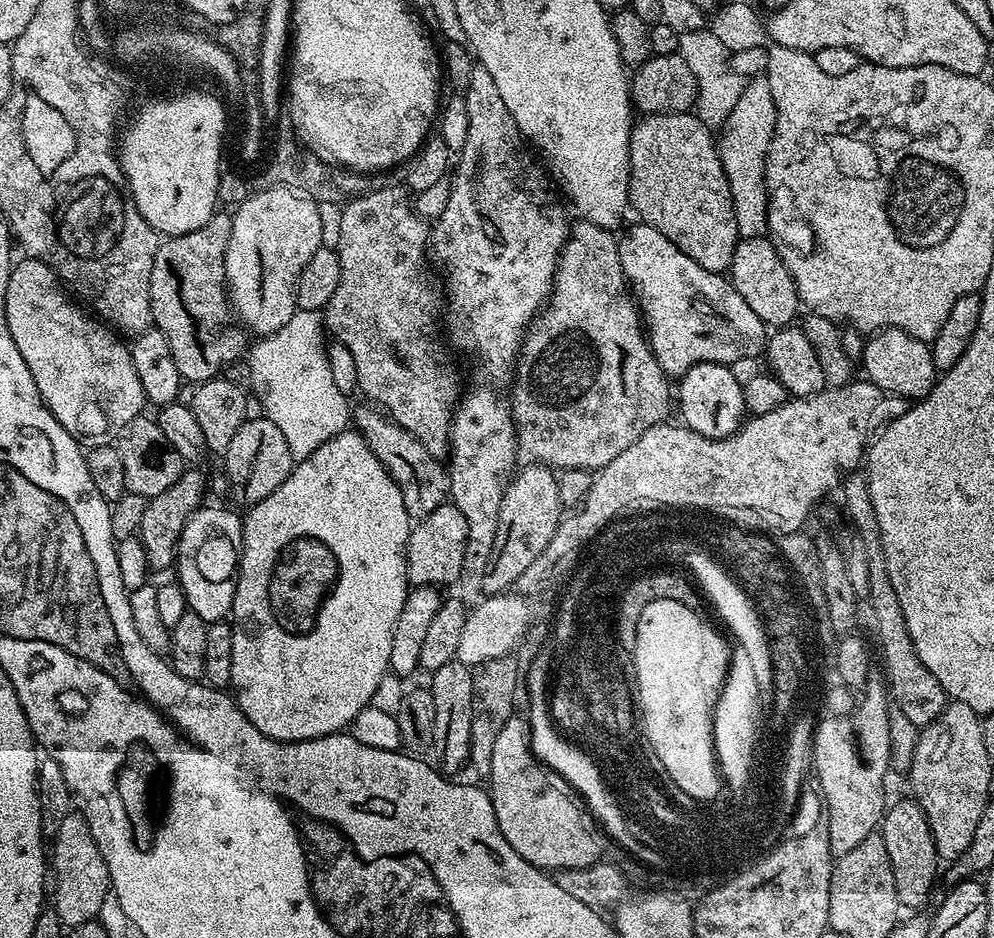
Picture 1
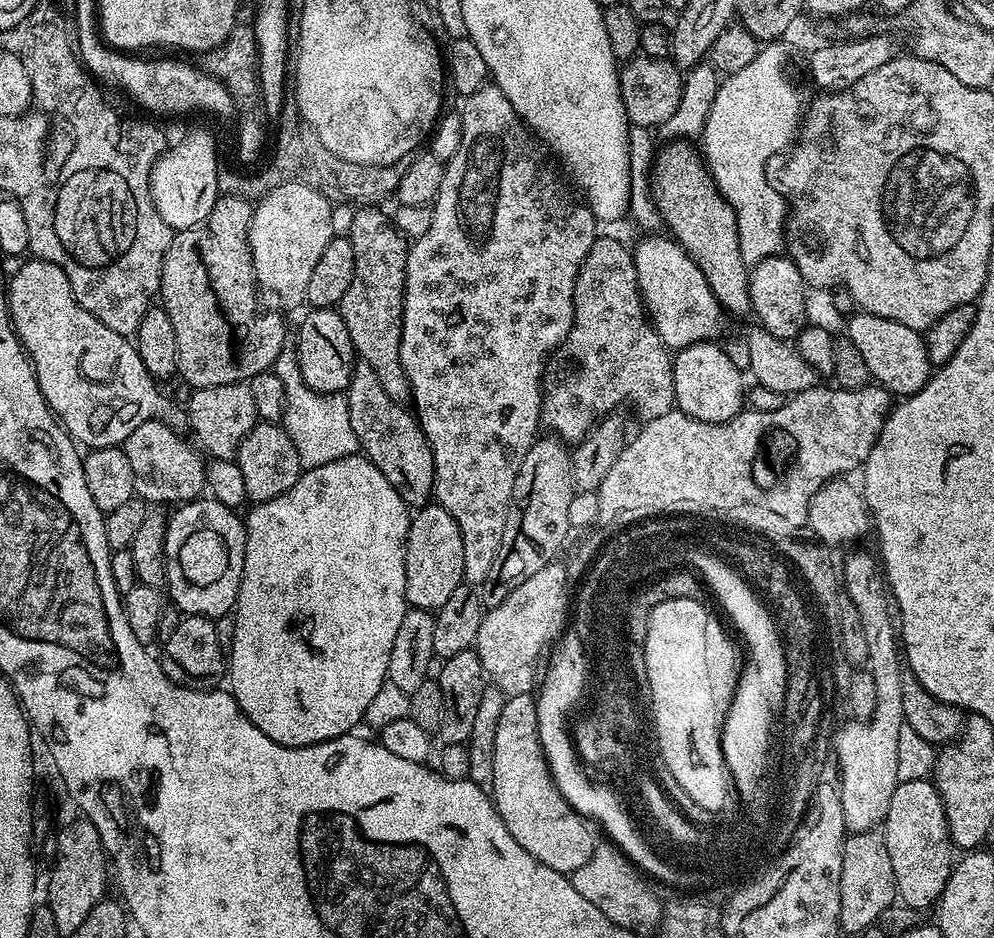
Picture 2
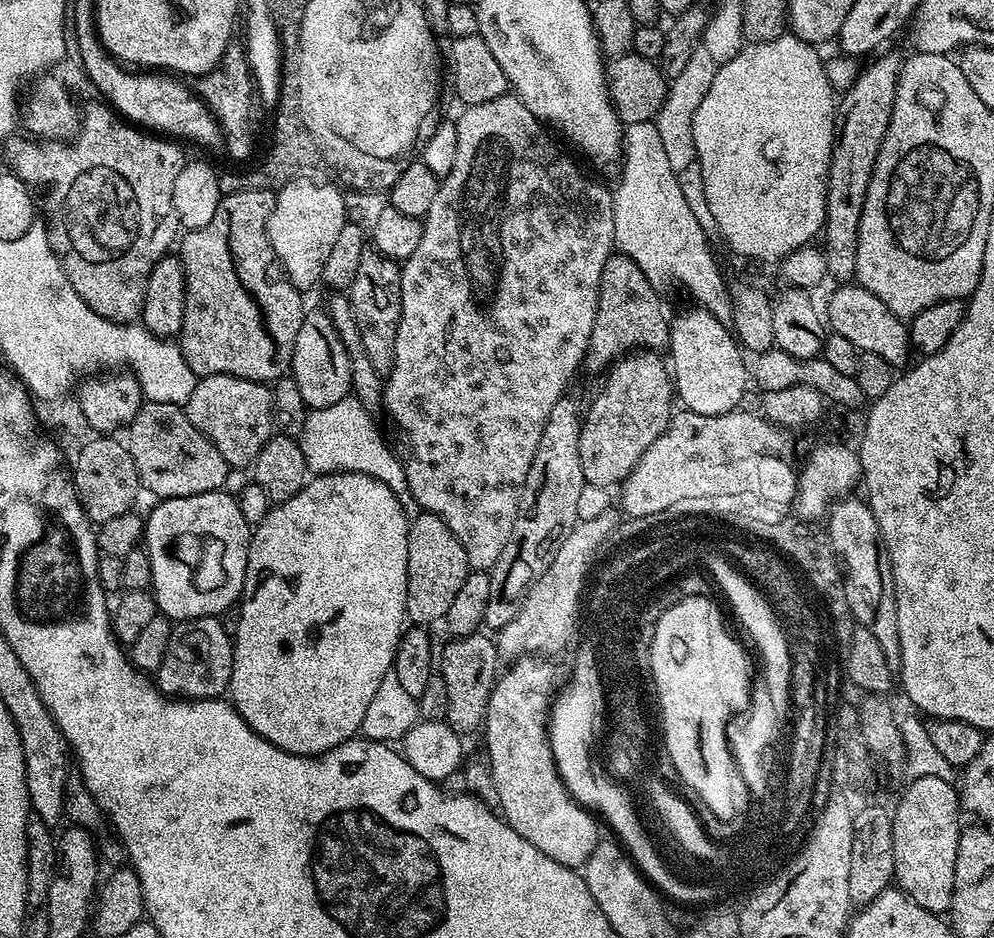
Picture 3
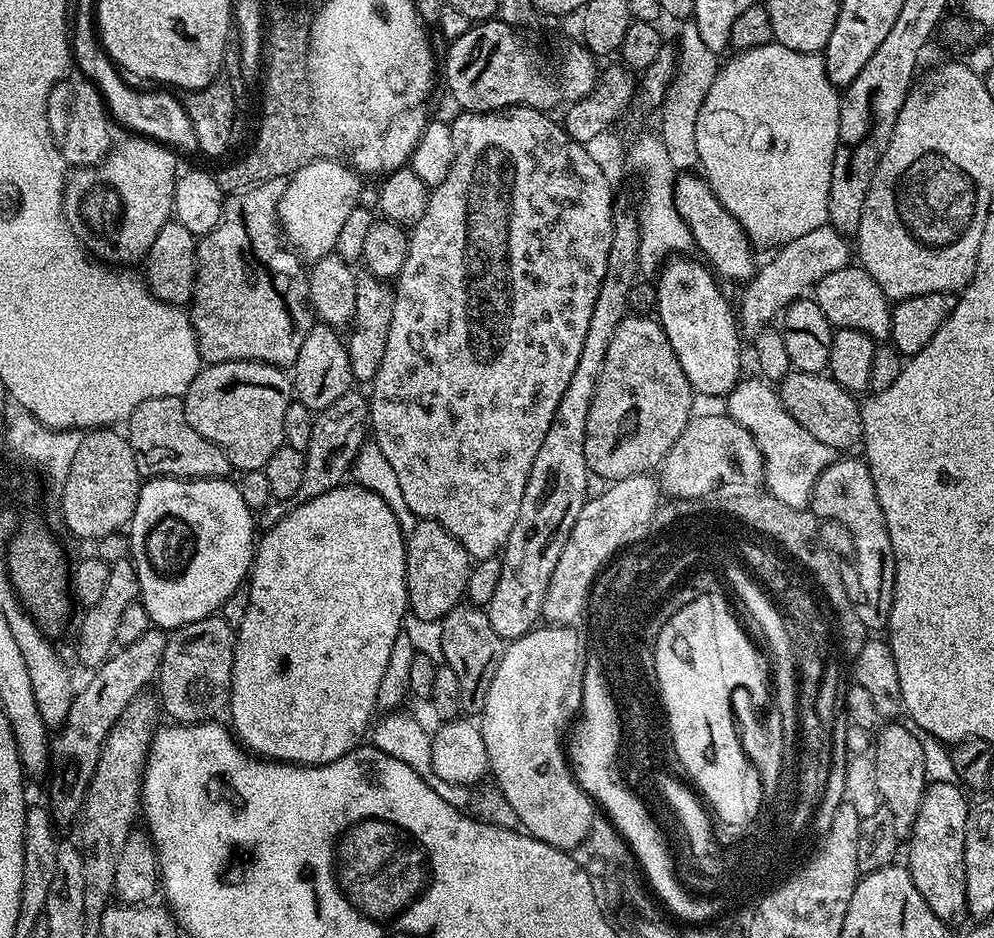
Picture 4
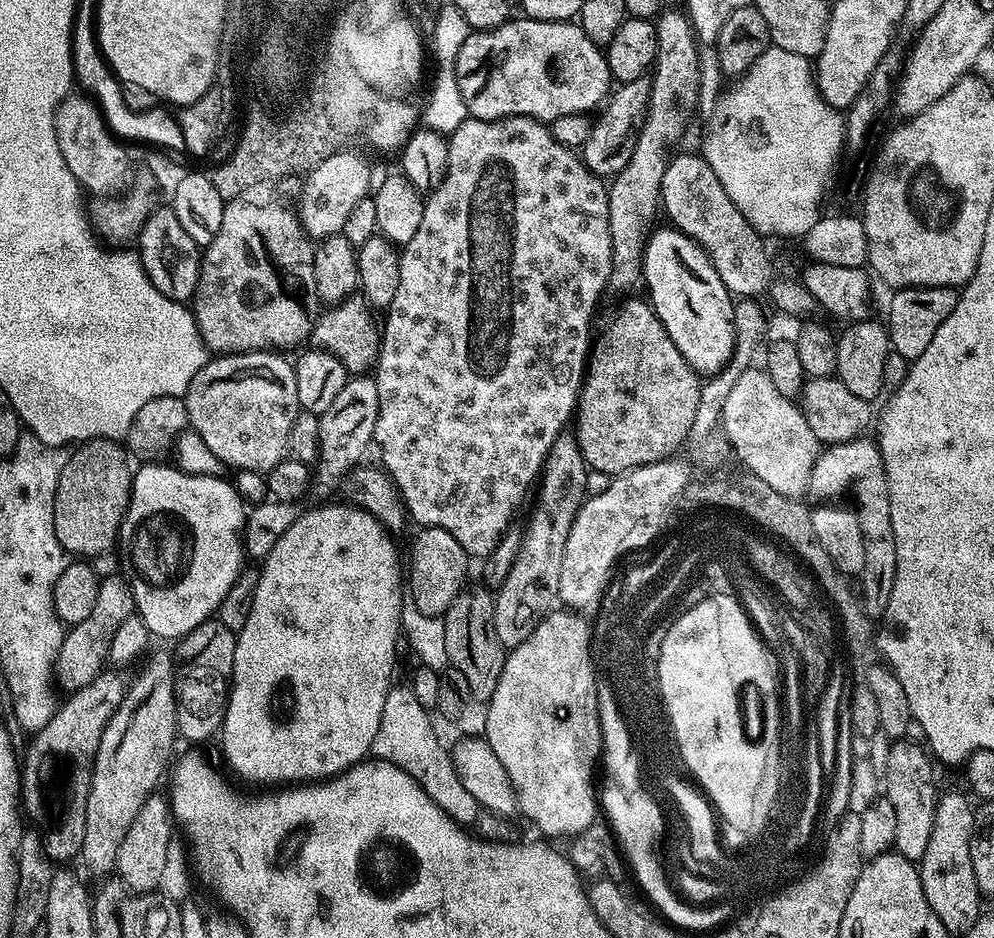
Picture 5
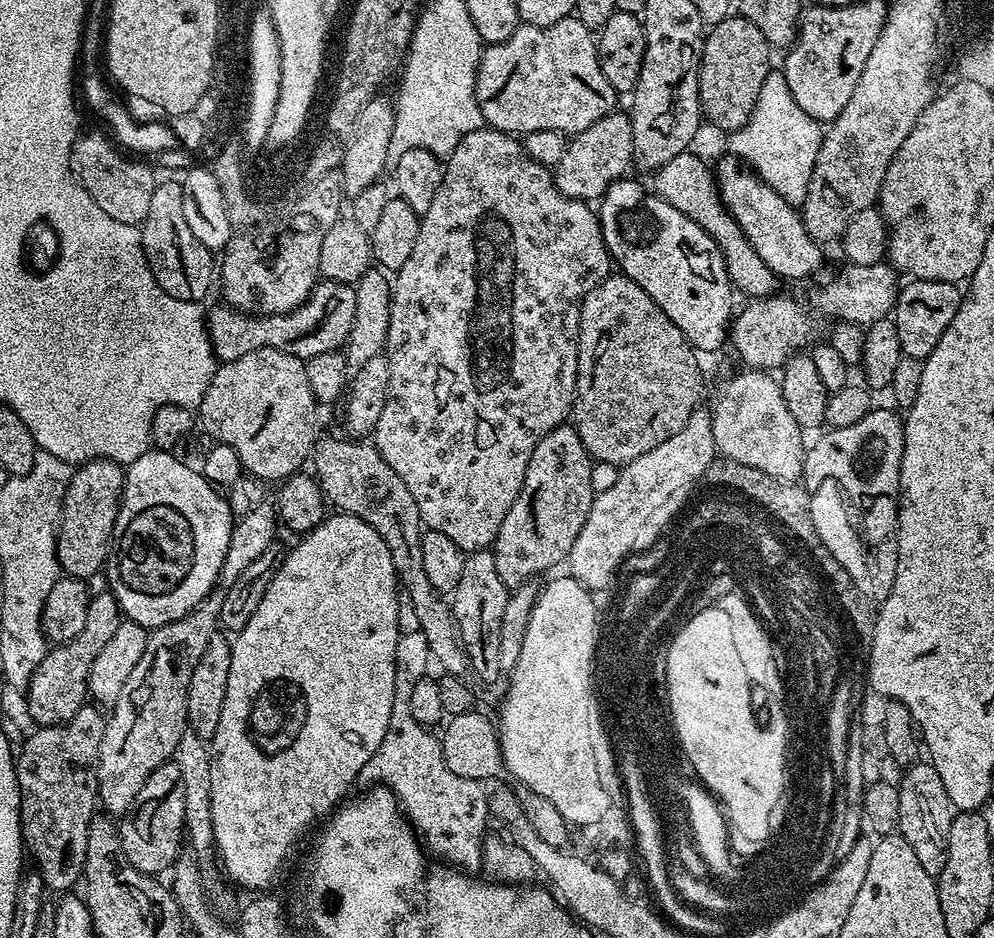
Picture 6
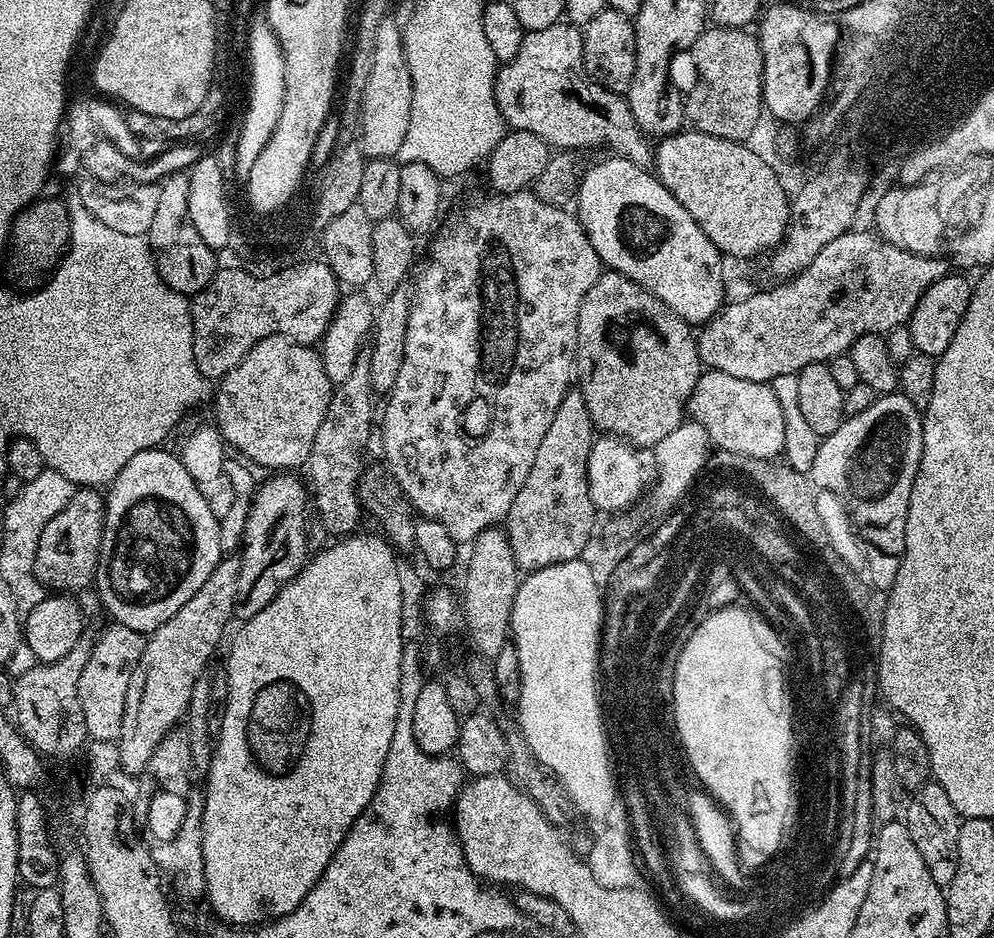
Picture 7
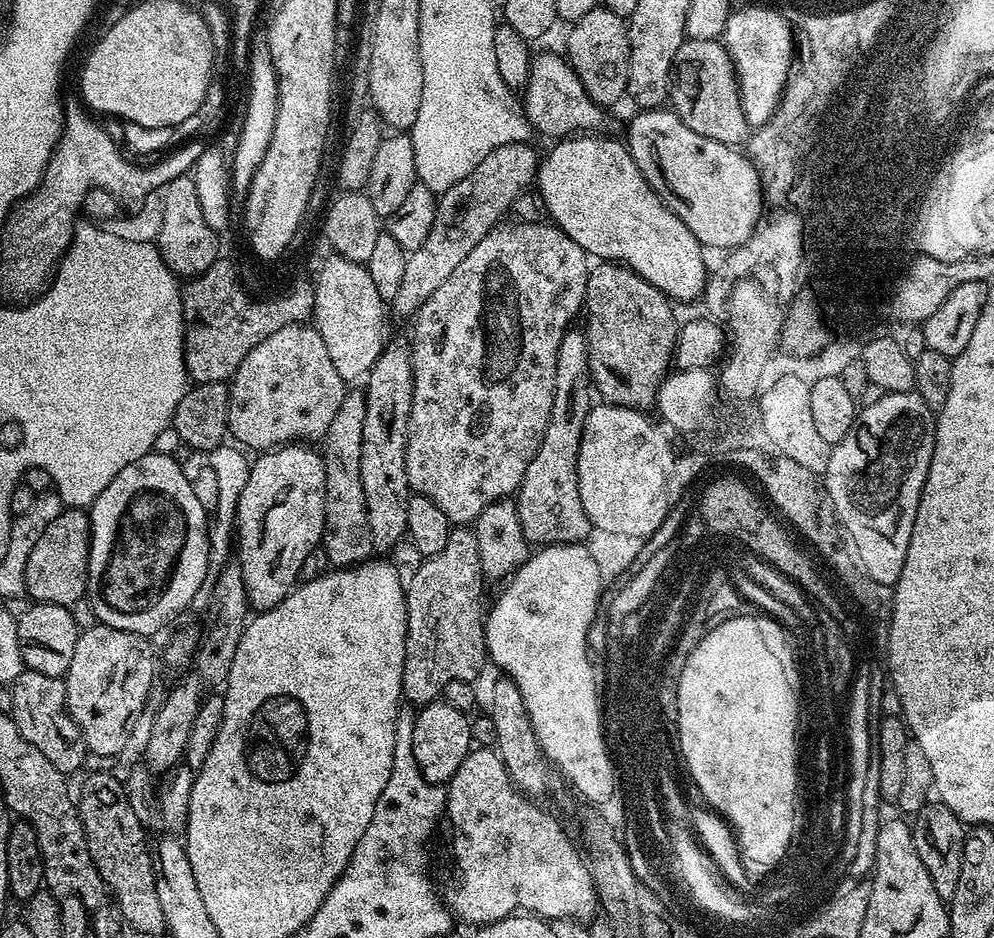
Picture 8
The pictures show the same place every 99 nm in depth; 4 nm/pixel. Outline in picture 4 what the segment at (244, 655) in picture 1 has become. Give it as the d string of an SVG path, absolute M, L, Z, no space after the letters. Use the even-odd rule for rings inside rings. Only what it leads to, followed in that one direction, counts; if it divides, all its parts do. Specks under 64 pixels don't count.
M341 486L339 488L331 489L326 493L319 494L318 497L314 497L313 500L306 501L304 503L297 503L295 507L288 511L278 523L271 525L267 529L268 533L264 537L259 537L258 543L254 548L254 559L252 561L252 571L246 581L246 599L248 605L246 606L246 614L242 618L239 629L236 632L236 661L232 667L232 695L230 697L230 713L232 712L232 724L235 735L238 737L241 745L247 751L255 754L260 758L271 758L281 762L287 762L289 764L329 764L334 762L338 758L342 758L348 752L351 752L353 748L357 747L361 743L360 740L369 731L370 725L373 723L372 711L377 711L378 688L382 683L382 676L386 672L386 666L390 660L390 650L393 649L394 638L398 637L401 629L405 627L404 612L409 611L408 606L408 583L406 582L406 558L404 557L404 549L406 547L405 533L400 531L398 522L394 518L394 514L390 510L390 506L386 506L386 502L380 497L377 492L372 492L369 488L361 488L359 486Z

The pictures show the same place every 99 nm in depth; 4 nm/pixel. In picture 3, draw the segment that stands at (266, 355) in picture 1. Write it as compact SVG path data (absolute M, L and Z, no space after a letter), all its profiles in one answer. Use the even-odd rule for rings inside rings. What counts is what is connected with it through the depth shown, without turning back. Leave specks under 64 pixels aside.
M356 394L342 398L342 402L334 402L334 406L311 409L304 423L304 430L298 437L307 471L312 474L357 472L381 480L386 486L390 486L392 492L407 493L404 464L388 449L383 434L376 429L367 411L369 409L364 401Z

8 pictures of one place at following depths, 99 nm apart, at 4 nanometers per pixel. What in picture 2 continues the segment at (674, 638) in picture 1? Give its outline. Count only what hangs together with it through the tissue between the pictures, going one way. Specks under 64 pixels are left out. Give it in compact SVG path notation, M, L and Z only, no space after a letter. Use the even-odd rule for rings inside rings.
M674 598L654 606L648 616L648 633L646 634L644 653L646 662L652 668L652 691L654 693L654 715L660 720L660 759L672 771L671 783L676 788L686 790L698 806L706 810L723 814L734 804L732 777L728 773L726 762L718 762L718 745L716 745L716 725L723 724L727 718L728 708L736 692L737 673L712 672L708 664L717 660L724 668L732 668L736 660L732 657L732 644L720 624L704 609L705 605L690 598Z

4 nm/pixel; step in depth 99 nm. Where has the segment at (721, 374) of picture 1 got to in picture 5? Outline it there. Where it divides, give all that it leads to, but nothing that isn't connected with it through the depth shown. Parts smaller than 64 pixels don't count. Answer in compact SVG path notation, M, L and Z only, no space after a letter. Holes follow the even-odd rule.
M674 227L658 228L648 236L644 246L642 280L645 285L648 283L647 299L658 314L662 326L666 326L666 334L674 338L674 346L678 346L688 365L698 374L719 372L727 364L734 350L734 297L722 282L722 278L718 278L718 270L714 270L701 244L695 244L686 233L679 232Z

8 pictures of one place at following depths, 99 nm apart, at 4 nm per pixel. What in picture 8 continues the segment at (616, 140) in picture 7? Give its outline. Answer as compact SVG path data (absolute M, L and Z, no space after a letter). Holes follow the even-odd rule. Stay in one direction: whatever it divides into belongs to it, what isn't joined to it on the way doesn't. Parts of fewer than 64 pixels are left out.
M544 52L532 61L532 69L522 89L522 107L533 129L551 138L567 138L577 134L596 134L604 124L605 109L586 94L576 71L563 55Z

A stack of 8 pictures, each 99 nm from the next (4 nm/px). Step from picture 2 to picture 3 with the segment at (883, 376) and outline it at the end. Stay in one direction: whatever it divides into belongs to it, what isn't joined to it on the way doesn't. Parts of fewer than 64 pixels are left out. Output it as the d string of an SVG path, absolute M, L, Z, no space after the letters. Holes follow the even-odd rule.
M858 282L841 283L833 288L832 297L828 300L828 312L826 308L827 327L835 335L847 338L857 353L878 354L878 358L893 366L907 365L908 352L910 353L908 324L895 316L877 296L870 294L870 290Z

